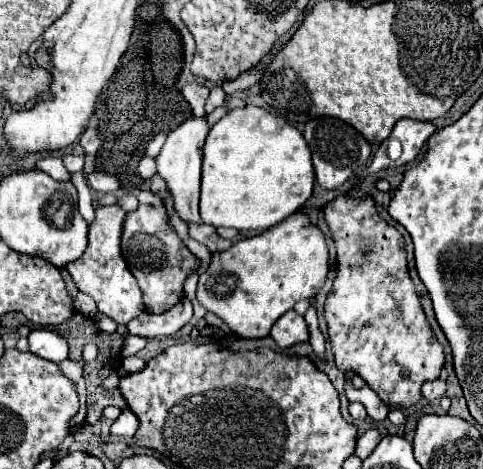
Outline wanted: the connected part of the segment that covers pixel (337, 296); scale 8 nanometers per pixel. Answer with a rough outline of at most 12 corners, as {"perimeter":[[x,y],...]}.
{"perimeter":[[371,197],[325,205],[335,365],[411,407],[445,353]]}

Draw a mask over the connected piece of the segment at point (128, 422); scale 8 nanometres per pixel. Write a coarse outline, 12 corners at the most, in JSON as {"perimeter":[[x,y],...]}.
{"perimeter":[[123,409],[111,435],[131,439],[139,427],[137,417]]}

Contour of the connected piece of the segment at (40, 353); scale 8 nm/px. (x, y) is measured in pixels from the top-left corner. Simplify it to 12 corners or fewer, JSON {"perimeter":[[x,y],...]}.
{"perimeter":[[31,331],[29,351],[61,363],[69,355],[67,339],[55,331]]}

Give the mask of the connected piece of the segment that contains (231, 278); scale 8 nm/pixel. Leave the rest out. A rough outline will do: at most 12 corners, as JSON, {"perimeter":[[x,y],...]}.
{"perimeter":[[307,213],[233,243],[197,301],[265,337],[323,289],[325,235]]}

